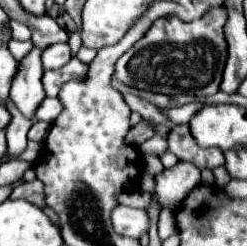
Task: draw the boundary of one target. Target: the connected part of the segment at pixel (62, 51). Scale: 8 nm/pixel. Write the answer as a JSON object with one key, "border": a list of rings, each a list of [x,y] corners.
{"border":[[[66,43],[50,45],[42,51],[42,67],[44,69],[58,69],[64,67],[72,59],[72,51]]]}

